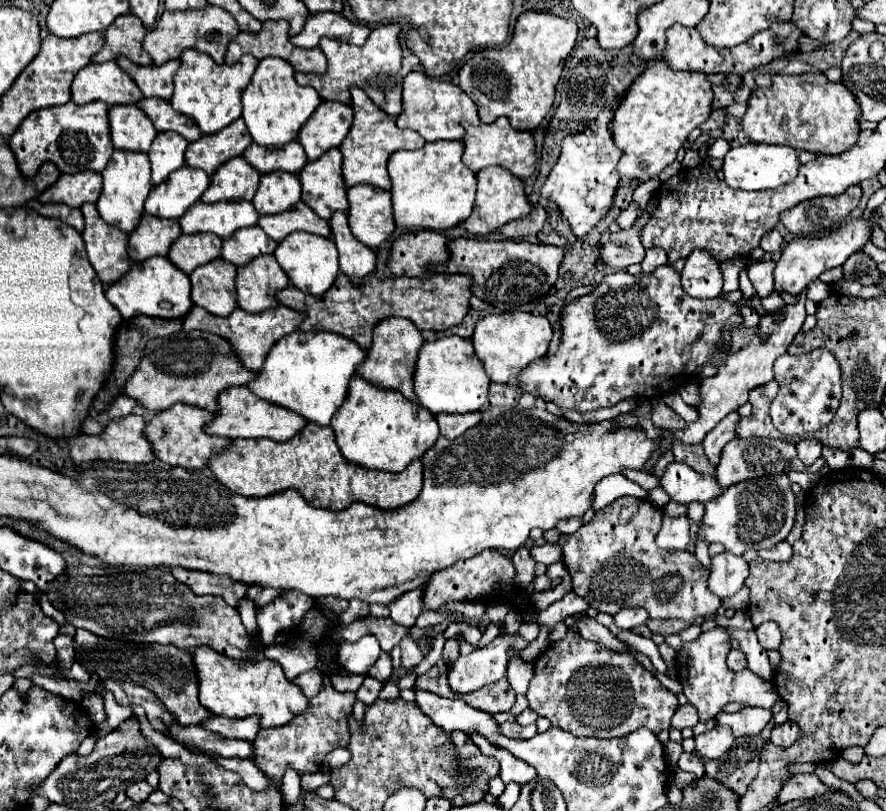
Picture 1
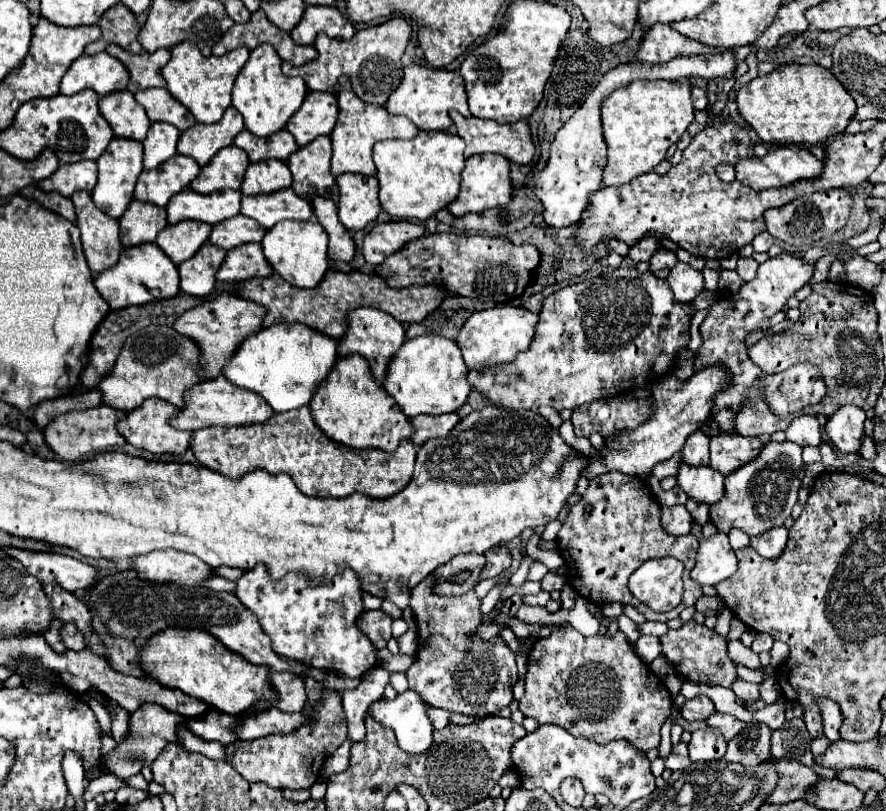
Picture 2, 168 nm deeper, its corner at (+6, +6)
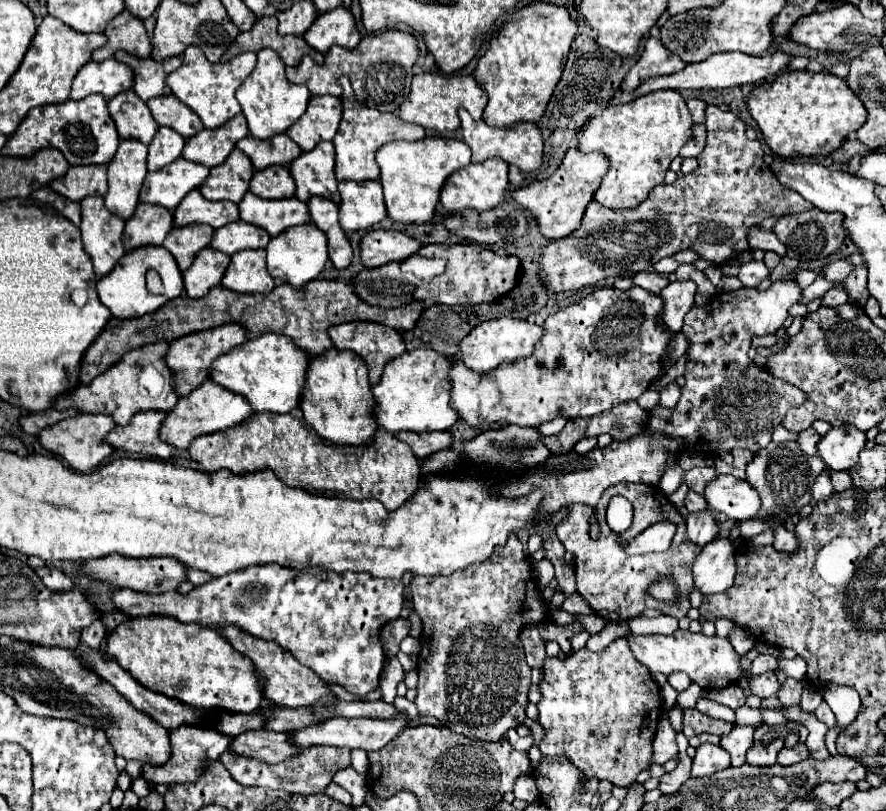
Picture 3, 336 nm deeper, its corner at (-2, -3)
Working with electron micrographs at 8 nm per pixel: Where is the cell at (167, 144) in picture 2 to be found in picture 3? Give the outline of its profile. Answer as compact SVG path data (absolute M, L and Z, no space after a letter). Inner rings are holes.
M158 128L154 140L148 146L148 172L156 172L176 158L180 158L184 148L184 138L172 128Z

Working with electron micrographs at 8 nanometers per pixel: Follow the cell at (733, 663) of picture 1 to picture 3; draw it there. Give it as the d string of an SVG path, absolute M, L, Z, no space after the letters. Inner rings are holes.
M774 672L758 674L758 678L754 676L750 682L752 682L752 684L750 684L750 692L752 692L754 696L760 696L760 698L776 696L776 692L778 692L778 688L780 688Z

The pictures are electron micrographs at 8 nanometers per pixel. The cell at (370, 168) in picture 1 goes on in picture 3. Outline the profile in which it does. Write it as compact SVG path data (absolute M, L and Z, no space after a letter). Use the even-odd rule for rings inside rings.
M346 76L338 78L338 84L342 86L342 122L338 128L338 134L334 136L334 146L336 146L336 180L346 182L346 180L378 180L380 178L380 168L376 164L376 150L388 142L394 140L408 140L408 142L418 142L426 136L422 126L404 122L396 114L382 114L374 108L362 106L354 98L354 90L350 86L350 80Z

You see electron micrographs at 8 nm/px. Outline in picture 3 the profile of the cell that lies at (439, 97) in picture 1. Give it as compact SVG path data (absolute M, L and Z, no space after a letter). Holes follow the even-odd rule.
M418 74L412 78L410 96L400 104L400 118L412 124L420 124L422 128L428 128L428 130L452 132L460 126L458 108L466 108L474 120L480 120L486 102L488 102L486 92L480 86L476 86L476 80L472 76Z

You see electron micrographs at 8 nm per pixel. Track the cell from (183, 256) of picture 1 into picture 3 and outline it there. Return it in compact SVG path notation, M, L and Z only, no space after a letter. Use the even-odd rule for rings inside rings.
M190 224L186 228L174 228L166 240L164 248L176 258L178 268L184 272L192 266L196 254L204 250L214 236L214 228L206 224Z

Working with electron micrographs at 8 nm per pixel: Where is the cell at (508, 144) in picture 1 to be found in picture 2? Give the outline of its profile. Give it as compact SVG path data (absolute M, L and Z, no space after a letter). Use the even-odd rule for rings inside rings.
M450 111L450 117L454 121L456 133L466 143L466 151L464 151L466 157L472 157L476 153L498 153L498 155L504 155L508 161L518 163L518 165L526 165L526 163L532 161L534 143L532 143L532 137L530 137L530 127L528 127L528 123L524 119L516 121L516 123L510 123L510 125L500 125L496 121L478 119L478 117L468 117L466 119L458 111Z

